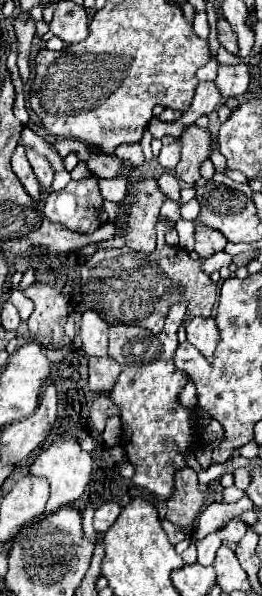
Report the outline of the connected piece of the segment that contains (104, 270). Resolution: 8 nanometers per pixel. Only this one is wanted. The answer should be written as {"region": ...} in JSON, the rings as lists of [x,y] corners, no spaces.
{"region":[[[159,237],[157,249],[153,253],[141,253],[141,251],[133,251],[127,247],[125,249],[99,249],[81,267],[81,293],[83,293],[83,303],[87,305],[87,309],[99,313],[109,325],[121,325],[121,323],[139,325],[139,327],[149,329],[151,333],[161,333],[167,309],[175,301],[189,301],[185,323],[189,323],[191,317],[195,315],[209,317],[217,301],[217,285],[211,281],[209,275],[201,271],[199,261],[193,261],[189,253],[181,247],[169,247],[163,241],[163,237]]]}

